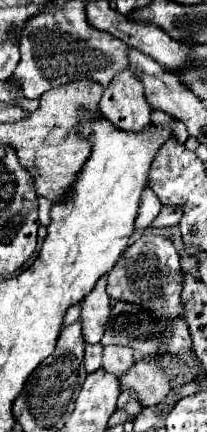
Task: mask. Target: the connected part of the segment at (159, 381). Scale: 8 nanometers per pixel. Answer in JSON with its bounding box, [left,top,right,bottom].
[120,362,172,408]

